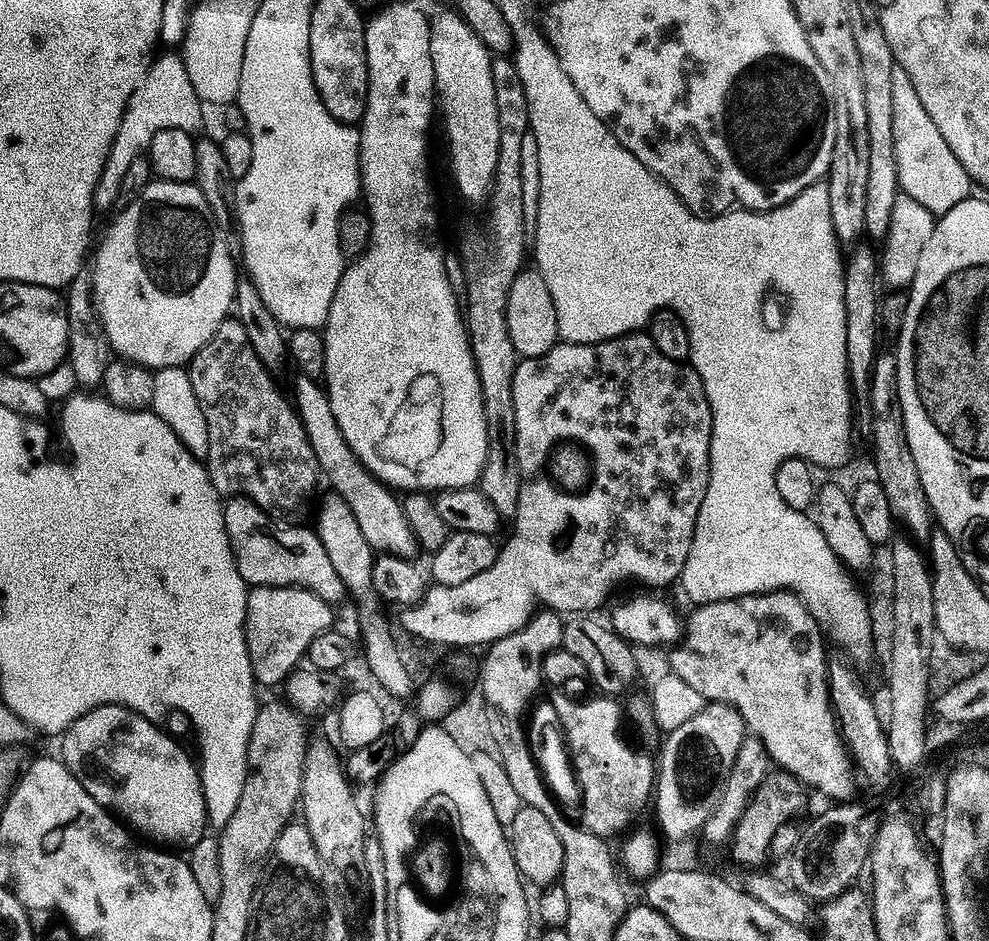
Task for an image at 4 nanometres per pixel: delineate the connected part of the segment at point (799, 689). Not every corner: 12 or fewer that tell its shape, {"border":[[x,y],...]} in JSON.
{"border":[[792,592],[703,604],[671,675],[773,765],[848,802],[817,617]]}

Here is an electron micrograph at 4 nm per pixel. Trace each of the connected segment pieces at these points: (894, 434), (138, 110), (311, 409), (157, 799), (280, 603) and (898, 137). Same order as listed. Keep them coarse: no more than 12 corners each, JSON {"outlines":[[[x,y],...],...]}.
{"outlines":[[[895,351],[870,385],[874,476],[913,541],[934,535],[910,450]],[[157,55],[100,175],[123,186],[160,132],[196,134],[205,105],[179,55]],[[297,379],[294,407],[331,491],[376,554],[415,561],[397,493],[350,450],[327,391]],[[128,708],[78,718],[62,762],[164,846],[207,837],[199,767]],[[252,588],[256,683],[278,689],[333,631],[333,605],[305,588]],[[893,73],[903,195],[943,214],[973,177],[930,122],[908,74]]]}

